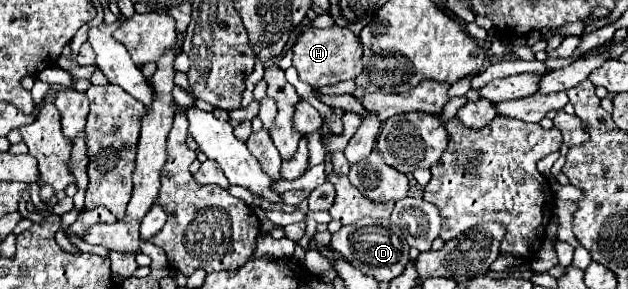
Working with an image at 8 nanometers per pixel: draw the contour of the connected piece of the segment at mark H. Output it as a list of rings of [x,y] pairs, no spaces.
[[[329,27],[329,29],[309,29],[299,35],[299,39],[293,45],[293,67],[299,73],[299,79],[313,85],[333,85],[339,81],[355,79],[361,71],[361,57],[363,57],[363,45],[355,33],[347,27]]]

